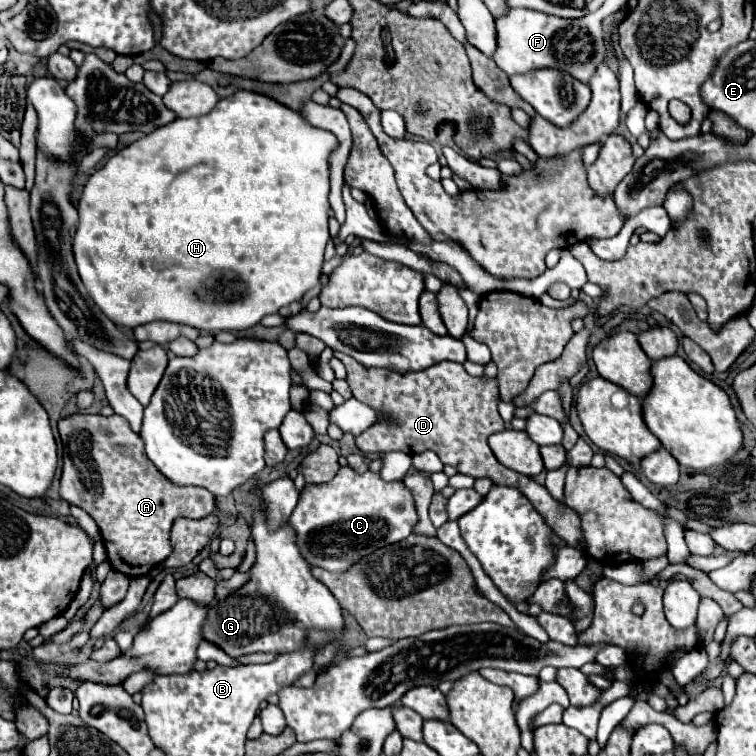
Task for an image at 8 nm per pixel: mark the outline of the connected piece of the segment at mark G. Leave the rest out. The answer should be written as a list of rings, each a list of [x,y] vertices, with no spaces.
[[[257,509],[249,529],[257,553],[249,581],[227,599],[211,603],[209,619],[205,621],[205,641],[223,647],[223,651],[235,659],[251,653],[295,651],[305,645],[307,631],[311,629],[339,631],[337,627],[343,623],[341,607],[329,589],[311,575],[311,567],[297,547],[295,531],[289,527],[289,521],[271,531],[265,509]]]

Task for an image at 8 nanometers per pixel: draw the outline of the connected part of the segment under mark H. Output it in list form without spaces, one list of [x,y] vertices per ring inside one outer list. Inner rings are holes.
[[[237,91],[233,99],[221,99],[217,107],[203,115],[191,119],[175,119],[167,127],[145,135],[133,145],[117,151],[99,171],[95,171],[79,199],[79,225],[73,239],[73,255],[87,287],[91,299],[101,307],[101,311],[119,327],[139,327],[155,319],[165,319],[173,323],[193,325],[203,331],[243,331],[257,325],[265,315],[277,313],[283,305],[299,301],[311,287],[319,283],[321,265],[327,241],[330,239],[328,221],[329,203],[329,153],[337,147],[333,133],[311,127],[299,111],[293,111],[275,99],[269,99],[259,93]],[[224,278],[226,285],[231,286],[232,297],[229,301],[216,296],[216,284]]]

